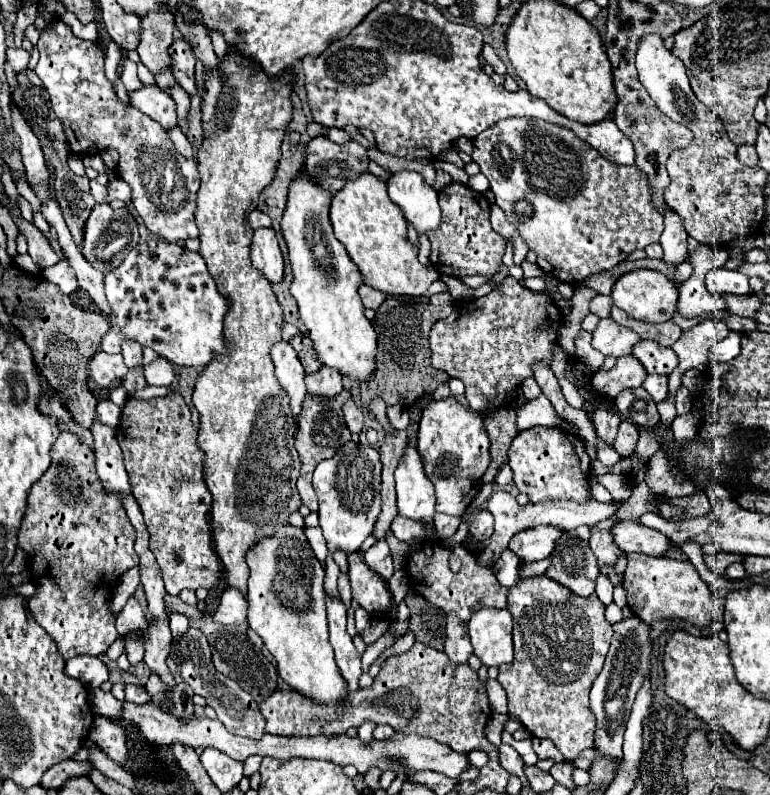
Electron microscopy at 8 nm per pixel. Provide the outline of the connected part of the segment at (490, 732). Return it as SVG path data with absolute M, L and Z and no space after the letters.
M493 714L491 716L485 728L486 737L490 743L495 746L501 744L501 733L504 729L504 724L509 718L510 716L508 714Z

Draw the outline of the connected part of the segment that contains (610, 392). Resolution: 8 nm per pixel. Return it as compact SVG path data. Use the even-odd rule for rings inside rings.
M624 356L610 370L596 370L590 378L590 388L604 396L606 400L614 400L622 390L640 388L646 378L644 366L634 356Z

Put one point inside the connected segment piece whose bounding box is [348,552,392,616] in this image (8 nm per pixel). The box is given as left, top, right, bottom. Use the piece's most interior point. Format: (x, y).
(369, 591)

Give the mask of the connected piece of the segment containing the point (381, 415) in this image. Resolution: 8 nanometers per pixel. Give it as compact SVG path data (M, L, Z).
M374 398L372 400L369 411L374 414L375 419L381 423L384 430L388 433L393 433L395 428L390 424L386 415L387 405L381 398Z

